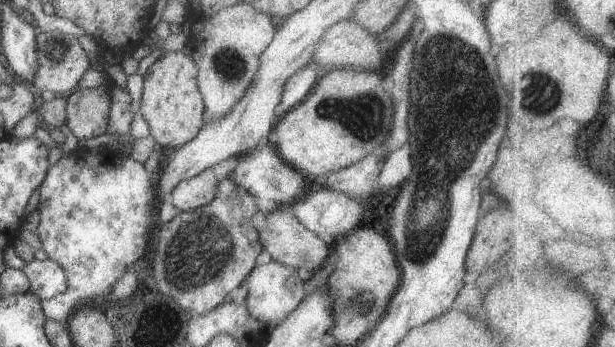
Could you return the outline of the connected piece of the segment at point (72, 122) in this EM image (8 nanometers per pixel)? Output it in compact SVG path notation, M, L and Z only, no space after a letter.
M109 87L77 88L66 100L66 124L75 138L88 141L105 134L111 106Z

